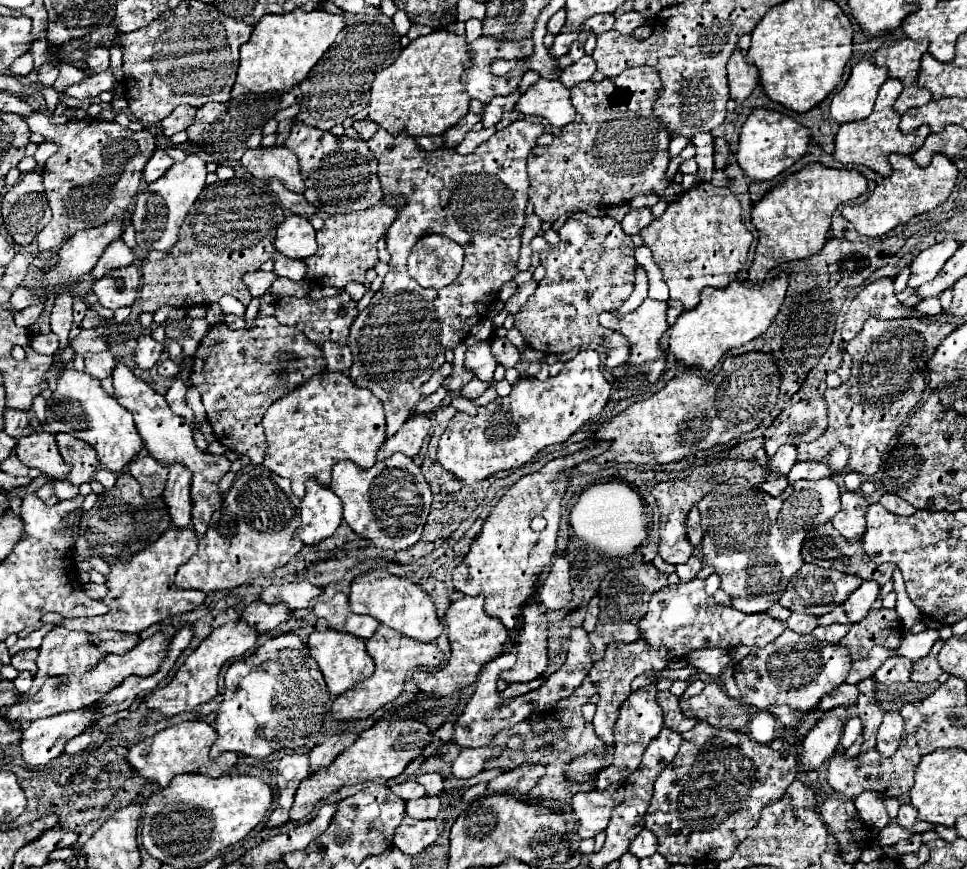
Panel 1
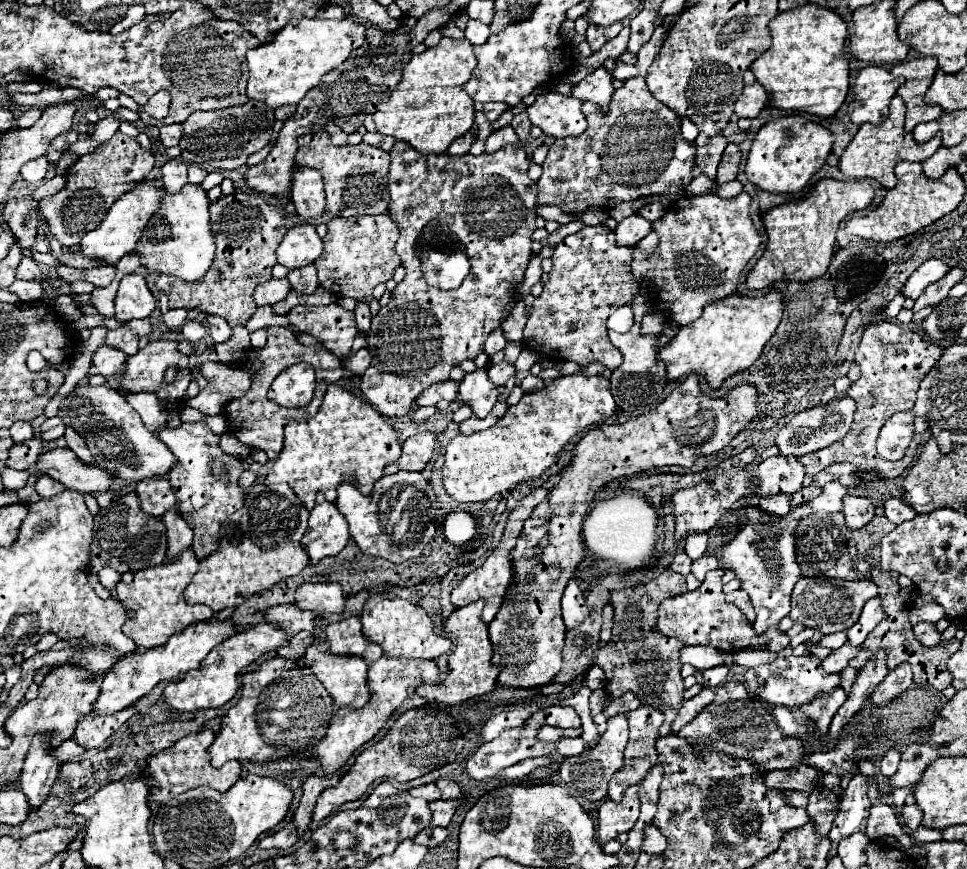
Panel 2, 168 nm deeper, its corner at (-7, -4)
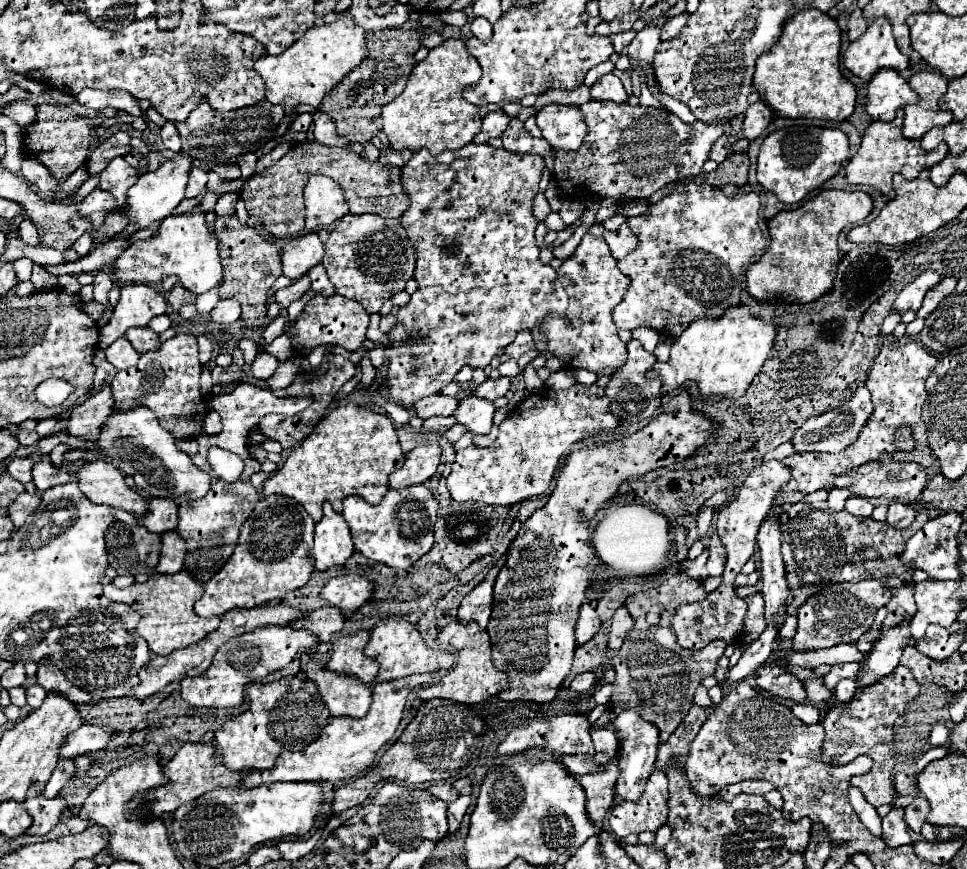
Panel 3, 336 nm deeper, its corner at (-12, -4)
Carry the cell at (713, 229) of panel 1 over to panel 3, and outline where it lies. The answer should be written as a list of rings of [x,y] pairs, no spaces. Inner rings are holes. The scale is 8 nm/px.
[[[678,182],[672,194],[648,206],[646,216],[628,218],[628,226],[632,226],[630,230],[638,236],[638,246],[618,260],[618,268],[630,276],[630,288],[624,294],[624,300],[614,308],[612,316],[616,326],[624,330],[646,326],[676,338],[690,326],[690,322],[704,316],[720,318],[728,308],[738,306],[742,268],[766,248],[766,238],[758,228],[758,208],[760,198],[754,192],[726,196],[720,188],[710,184]]]

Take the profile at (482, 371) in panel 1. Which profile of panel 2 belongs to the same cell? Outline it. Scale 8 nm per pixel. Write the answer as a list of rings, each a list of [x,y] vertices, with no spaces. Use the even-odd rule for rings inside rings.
[[[475,368],[461,380],[459,400],[469,404],[477,418],[485,418],[491,412],[497,396],[497,386],[491,382],[491,378],[487,378],[487,368]]]

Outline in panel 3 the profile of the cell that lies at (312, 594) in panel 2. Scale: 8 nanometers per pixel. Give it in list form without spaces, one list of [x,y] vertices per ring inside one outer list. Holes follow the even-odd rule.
[[[346,574],[332,578],[322,588],[322,598],[332,606],[340,608],[344,614],[352,614],[362,604],[370,602],[374,594],[374,582],[360,574]]]

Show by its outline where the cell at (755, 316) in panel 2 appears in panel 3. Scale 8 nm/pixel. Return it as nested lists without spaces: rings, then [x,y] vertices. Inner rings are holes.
[[[736,306],[736,308],[728,310],[722,318],[700,318],[700,320],[692,322],[680,334],[680,338],[676,338],[676,342],[672,344],[670,360],[668,362],[656,362],[654,368],[648,370],[648,376],[650,378],[654,378],[654,376],[662,378],[662,392],[672,392],[672,390],[680,388],[684,382],[696,382],[702,398],[714,398],[714,400],[740,398],[746,394],[754,376],[760,372],[762,364],[766,362],[766,358],[772,350],[774,336],[776,336],[774,324],[754,318],[746,306]]]

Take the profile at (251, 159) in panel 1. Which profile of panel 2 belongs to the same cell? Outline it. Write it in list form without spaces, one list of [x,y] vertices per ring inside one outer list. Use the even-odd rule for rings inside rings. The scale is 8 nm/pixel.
[[[293,166],[293,190],[291,200],[301,218],[317,218],[325,212],[323,178],[313,168]]]

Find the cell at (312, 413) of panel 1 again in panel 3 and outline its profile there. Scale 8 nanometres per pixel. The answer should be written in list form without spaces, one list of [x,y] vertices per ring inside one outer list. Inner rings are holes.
[[[344,404],[344,406],[334,408],[326,418],[322,418],[316,424],[314,432],[308,438],[304,438],[304,442],[298,448],[292,450],[284,466],[274,476],[270,476],[270,480],[264,482],[262,492],[264,496],[282,494],[282,496],[294,498],[318,522],[322,518],[324,502],[332,502],[338,512],[342,510],[342,500],[352,494],[362,496],[368,504],[378,504],[388,490],[388,476],[400,470],[402,466],[404,466],[404,452],[398,444],[398,436],[396,436],[396,428],[392,420],[386,414],[372,412],[370,408]]]

